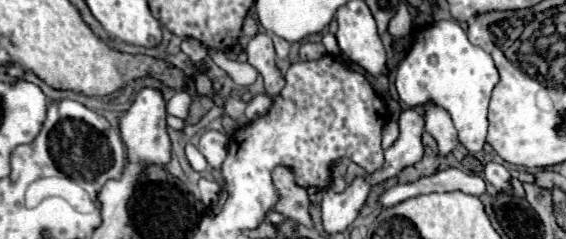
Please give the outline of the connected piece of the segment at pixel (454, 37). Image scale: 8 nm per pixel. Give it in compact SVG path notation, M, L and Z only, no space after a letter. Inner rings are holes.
M438 20L432 22L424 28L420 28L414 34L414 44L408 50L408 54L404 56L404 60L398 64L396 70L396 90L400 100L408 106L408 108L416 108L422 104L436 104L442 110L446 110L454 122L454 128L458 130L458 138L460 142L470 150L470 152L478 152L482 150L484 142L486 142L486 128L488 128L488 102L490 102L490 94L492 88L498 82L498 70L492 62L492 56L482 52L482 48L470 44L466 32L460 28L458 22L454 20Z

